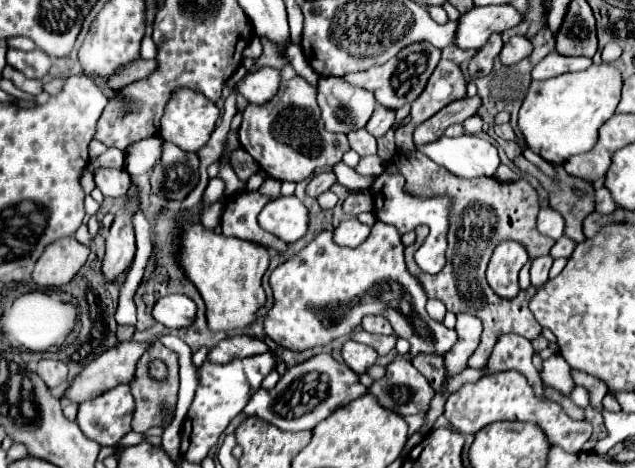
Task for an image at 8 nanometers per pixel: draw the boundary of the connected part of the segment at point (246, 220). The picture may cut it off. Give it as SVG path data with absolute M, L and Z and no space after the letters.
M243 191L239 195L229 197L221 217L221 233L227 237L239 237L261 243L273 251L285 251L287 245L277 239L269 241L267 233L257 223L257 215L267 201L271 201L271 197L259 195L257 191Z

